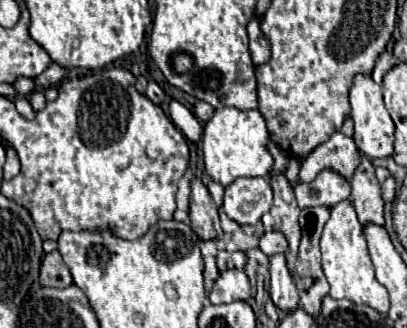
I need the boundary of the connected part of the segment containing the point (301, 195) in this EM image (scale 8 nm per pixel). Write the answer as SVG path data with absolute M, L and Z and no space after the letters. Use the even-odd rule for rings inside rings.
M324 170L324 174L320 174L320 178L316 178L314 182L300 182L294 192L300 208L334 206L340 200L350 198L350 182L332 170Z

